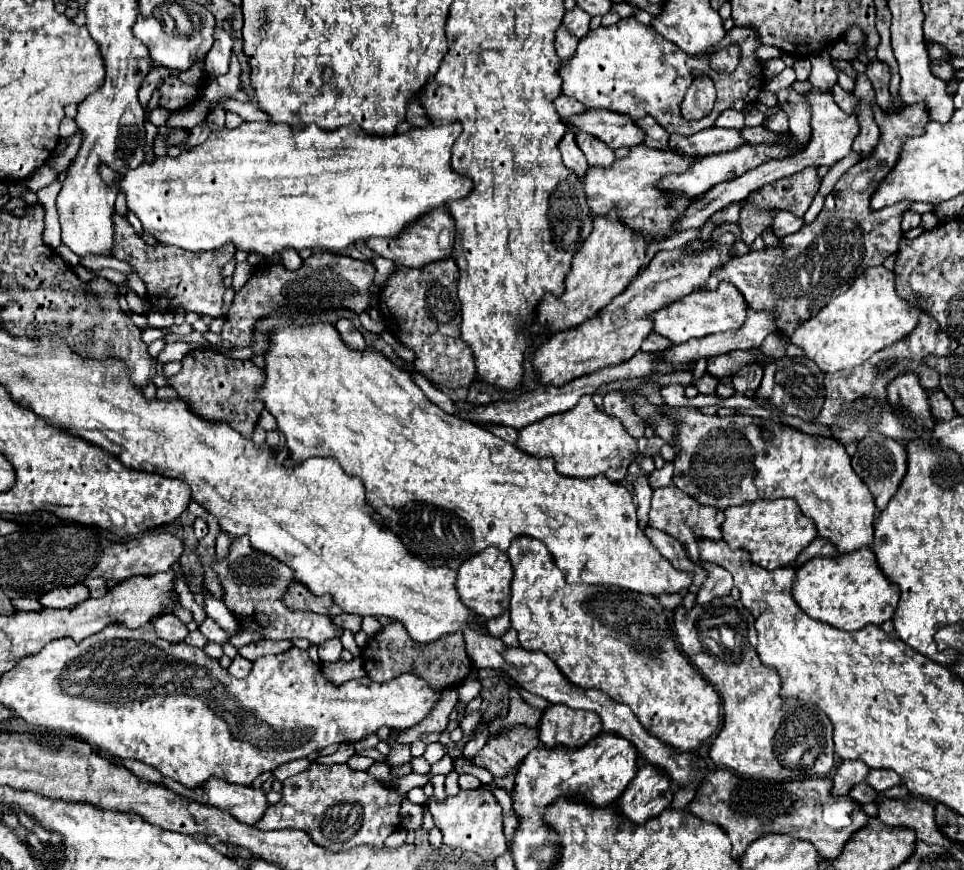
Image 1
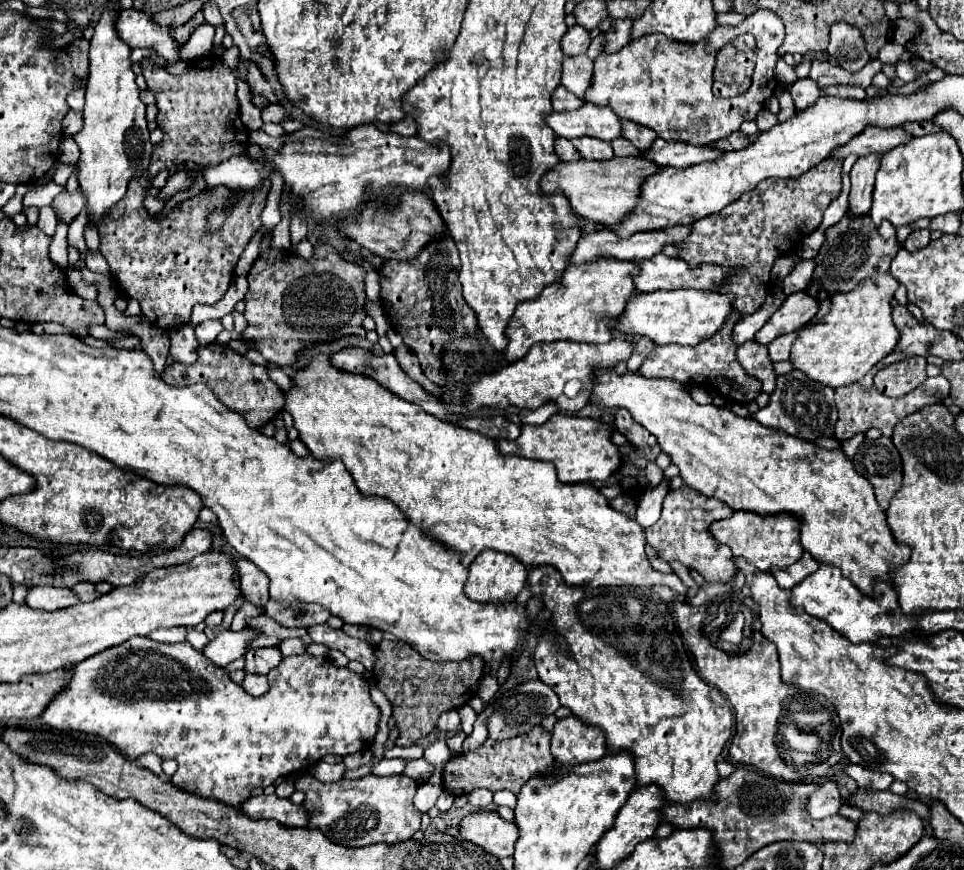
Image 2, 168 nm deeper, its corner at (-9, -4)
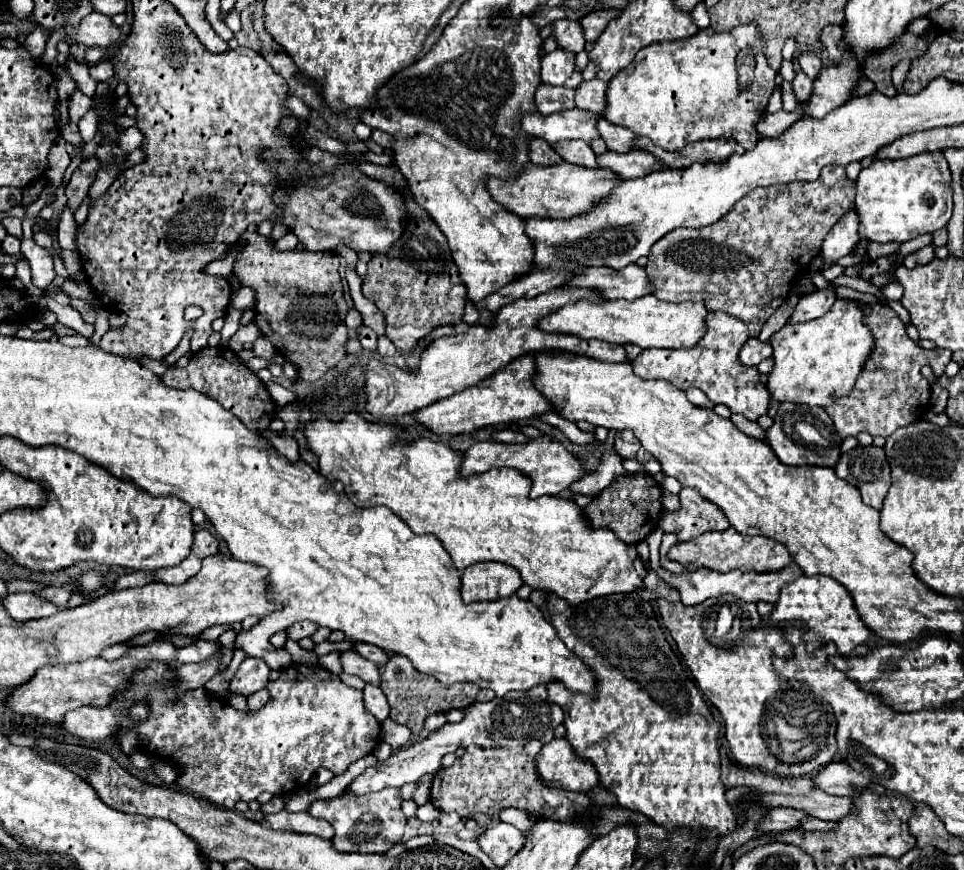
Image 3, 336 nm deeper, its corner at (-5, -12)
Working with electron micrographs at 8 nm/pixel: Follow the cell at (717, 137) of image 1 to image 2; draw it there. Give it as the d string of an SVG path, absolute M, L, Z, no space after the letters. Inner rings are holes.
M655 139L655 143L641 153L641 157L653 161L655 165L671 165L671 167L689 167L695 163L711 161L719 157L723 151L703 145L683 145L683 143L671 143L663 139Z

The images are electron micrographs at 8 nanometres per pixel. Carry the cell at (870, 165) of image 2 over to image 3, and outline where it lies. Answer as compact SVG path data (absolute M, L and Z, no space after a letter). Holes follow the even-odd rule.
M853 207L839 219L839 223L827 233L823 241L821 255L825 257L825 267L835 263L839 257L849 255L857 243L859 243L859 215L855 213Z

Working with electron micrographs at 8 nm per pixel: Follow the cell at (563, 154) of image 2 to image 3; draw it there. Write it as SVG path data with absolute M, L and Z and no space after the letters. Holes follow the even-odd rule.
M533 139L531 141L529 157L531 157L531 161L535 165L557 165L557 163L563 163L563 157L559 157L559 153L555 153L555 149L543 139Z

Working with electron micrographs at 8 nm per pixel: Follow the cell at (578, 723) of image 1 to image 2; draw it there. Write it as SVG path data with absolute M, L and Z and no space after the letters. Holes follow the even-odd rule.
M575 715L555 723L551 737L551 755L559 765L581 765L597 761L607 753L603 731L589 729Z

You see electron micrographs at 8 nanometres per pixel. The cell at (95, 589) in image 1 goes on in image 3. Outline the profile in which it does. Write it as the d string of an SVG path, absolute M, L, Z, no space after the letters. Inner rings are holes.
M45 587L43 591L37 591L37 595L49 599L49 601L55 603L59 609L67 609L67 601L69 601L69 597L71 597L71 591L59 589L59 587Z

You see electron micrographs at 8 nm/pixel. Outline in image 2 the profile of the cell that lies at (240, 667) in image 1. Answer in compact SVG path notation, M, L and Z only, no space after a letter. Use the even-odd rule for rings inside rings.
M245 675L243 689L245 689L249 695L253 695L253 697L261 697L263 693L269 691L267 677L265 677L265 675Z

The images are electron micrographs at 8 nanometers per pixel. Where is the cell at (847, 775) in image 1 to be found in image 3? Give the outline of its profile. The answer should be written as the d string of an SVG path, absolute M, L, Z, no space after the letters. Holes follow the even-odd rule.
M775 807L769 811L769 815L759 823L759 829L763 833L781 833L787 829L799 827L801 819L805 817L799 809L787 809L787 807Z

